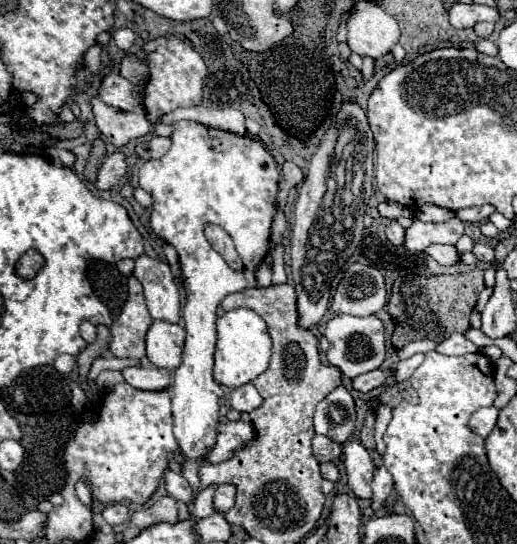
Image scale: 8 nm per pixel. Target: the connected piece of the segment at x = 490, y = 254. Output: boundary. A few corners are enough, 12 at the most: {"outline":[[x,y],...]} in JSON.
{"outline":[[483,243],[473,245],[479,261],[495,263],[495,251]]}

